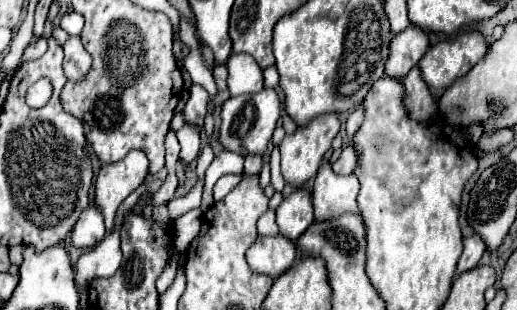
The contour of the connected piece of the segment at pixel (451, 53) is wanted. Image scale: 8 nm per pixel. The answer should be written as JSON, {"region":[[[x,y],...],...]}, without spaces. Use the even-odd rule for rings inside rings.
{"region":[[[480,31],[462,33],[452,41],[432,45],[420,59],[420,71],[428,87],[446,89],[456,79],[464,77],[488,51]]]}

